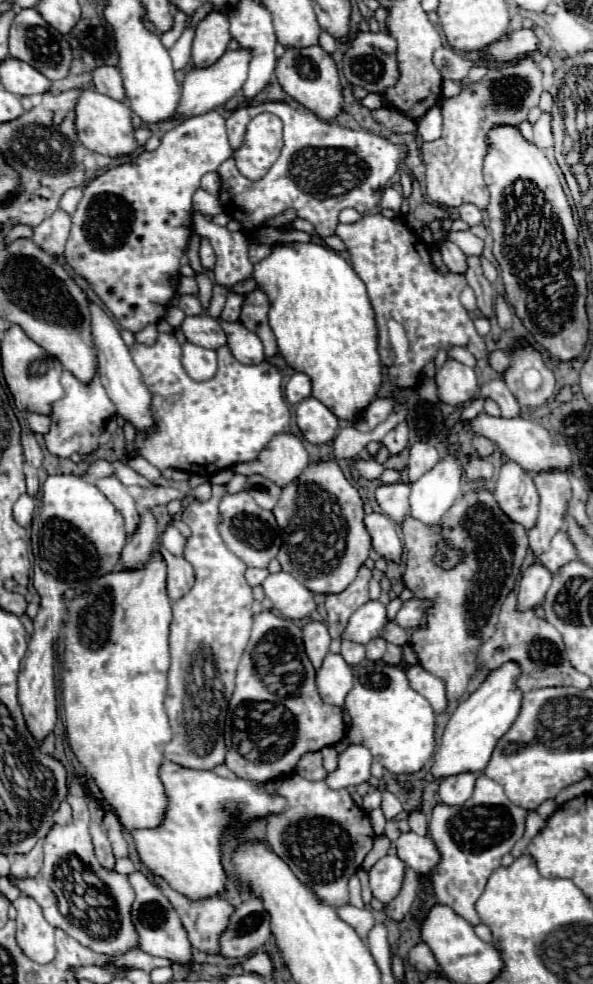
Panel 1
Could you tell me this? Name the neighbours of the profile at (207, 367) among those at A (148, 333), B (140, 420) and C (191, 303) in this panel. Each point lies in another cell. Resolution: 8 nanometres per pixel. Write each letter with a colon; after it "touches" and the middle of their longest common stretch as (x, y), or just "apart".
A: apart
B: apart
C: apart

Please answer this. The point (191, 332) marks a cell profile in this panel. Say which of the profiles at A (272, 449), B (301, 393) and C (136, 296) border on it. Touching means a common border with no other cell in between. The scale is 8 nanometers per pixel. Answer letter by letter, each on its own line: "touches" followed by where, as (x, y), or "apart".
A: apart
B: apart
C: apart

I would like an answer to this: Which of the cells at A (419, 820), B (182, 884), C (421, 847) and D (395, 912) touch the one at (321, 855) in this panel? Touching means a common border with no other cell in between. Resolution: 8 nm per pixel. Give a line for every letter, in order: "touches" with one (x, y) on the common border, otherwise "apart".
A: apart
B: touches (283, 805)
C: apart
D: apart

